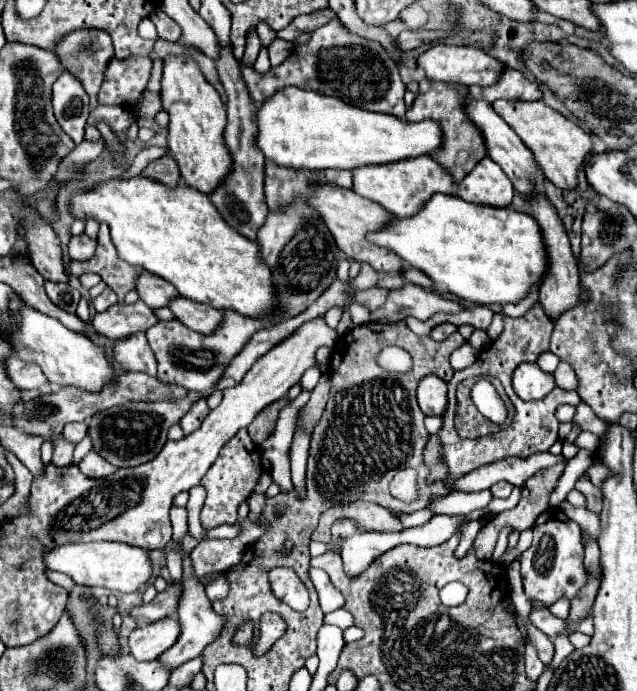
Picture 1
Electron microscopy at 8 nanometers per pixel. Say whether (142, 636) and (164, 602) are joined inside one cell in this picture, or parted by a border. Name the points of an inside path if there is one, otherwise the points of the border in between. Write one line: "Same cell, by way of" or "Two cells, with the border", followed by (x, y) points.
Two cells, with the border (139, 625), (154, 623), (155, 621), (159, 621), (159, 619), (164, 619), (167, 617), (172, 618), (172, 616), (176, 616)

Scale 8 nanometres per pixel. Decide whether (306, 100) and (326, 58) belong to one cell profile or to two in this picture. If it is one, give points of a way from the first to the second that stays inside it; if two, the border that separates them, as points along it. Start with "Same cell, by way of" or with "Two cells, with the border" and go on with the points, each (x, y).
Two cells, with the border (267, 100), (275, 93), (285, 90), (287, 87), (295, 86), (299, 89), (318, 91), (323, 95), (339, 98), (341, 101), (349, 104)

